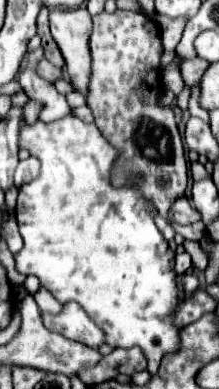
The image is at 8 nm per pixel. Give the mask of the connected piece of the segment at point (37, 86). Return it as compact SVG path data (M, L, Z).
M36 49L36 51L30 55L28 67L26 67L26 71L18 77L18 81L20 81L22 89L26 91L26 95L28 95L32 101L36 101L36 103L42 105L38 119L40 119L40 121L56 121L56 119L68 115L68 113L70 113L70 107L68 107L64 95L60 95L60 93L56 91L54 83L44 81L42 77L36 75L36 63L38 63L42 57L44 57L42 49Z

